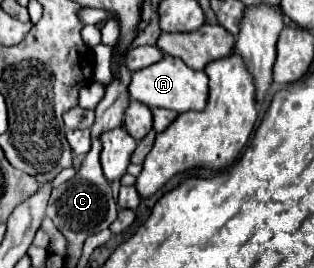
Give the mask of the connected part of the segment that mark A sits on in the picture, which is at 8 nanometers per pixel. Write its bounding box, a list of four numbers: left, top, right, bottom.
[129,55,207,113]

